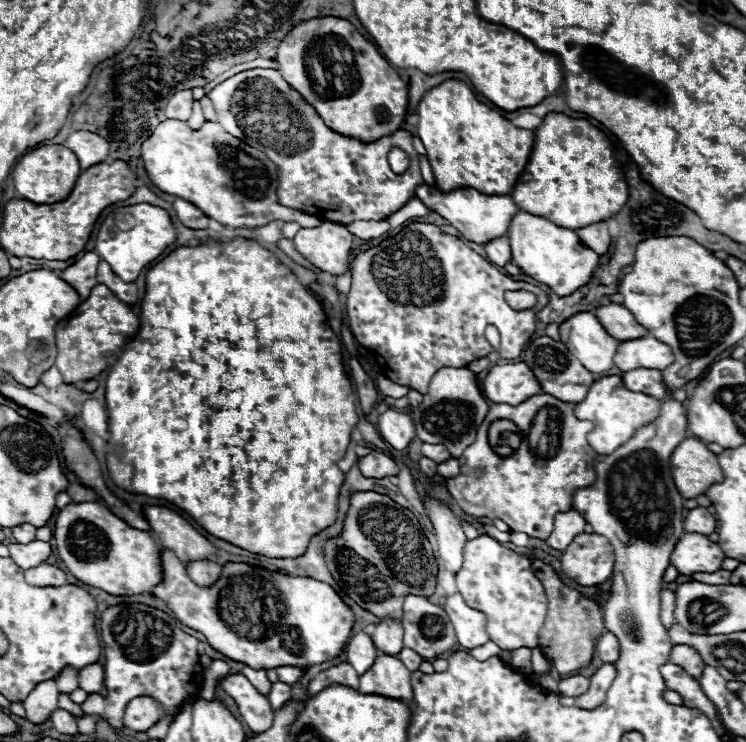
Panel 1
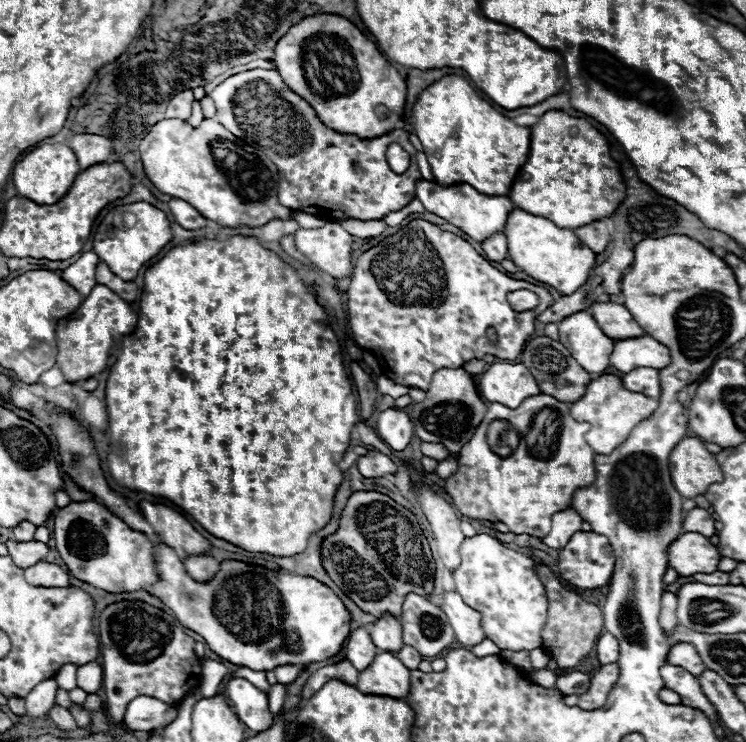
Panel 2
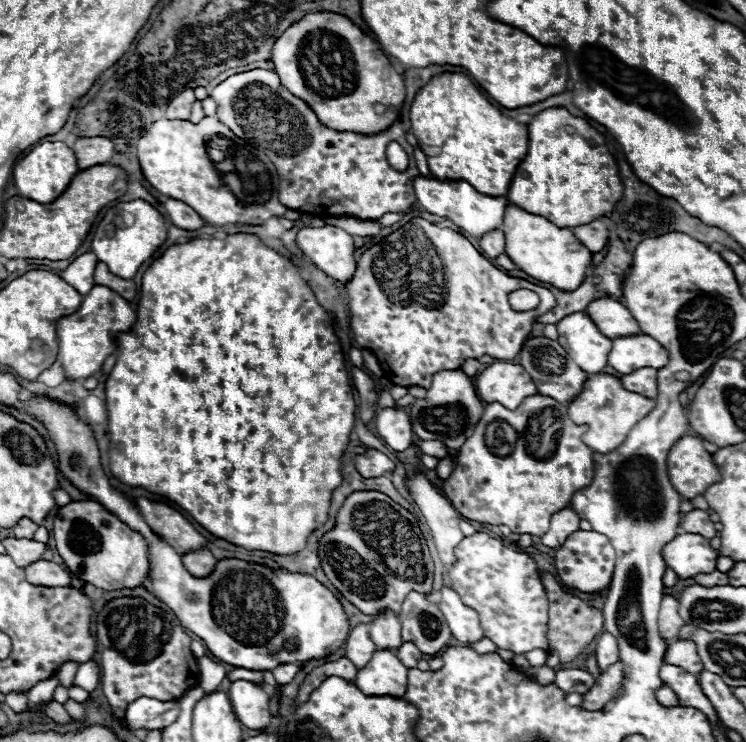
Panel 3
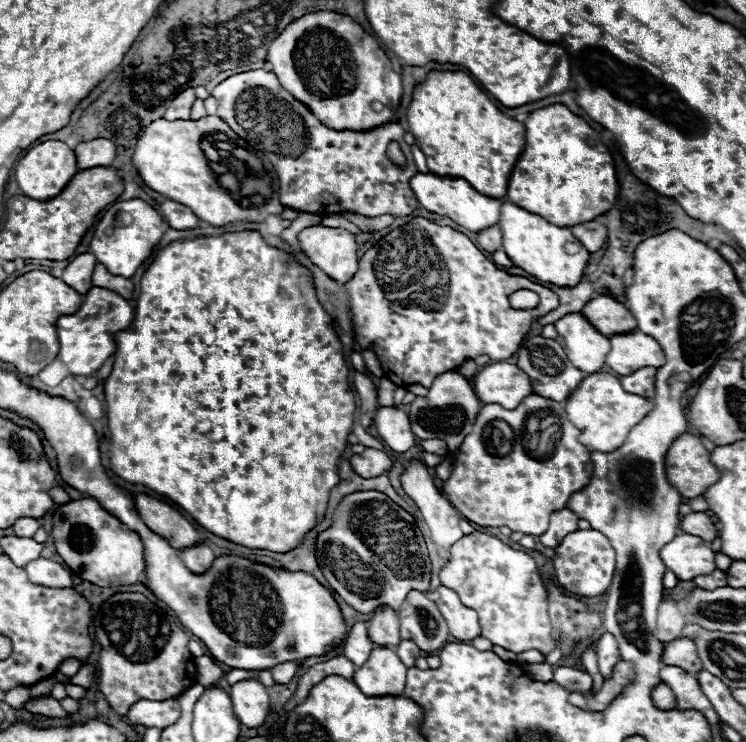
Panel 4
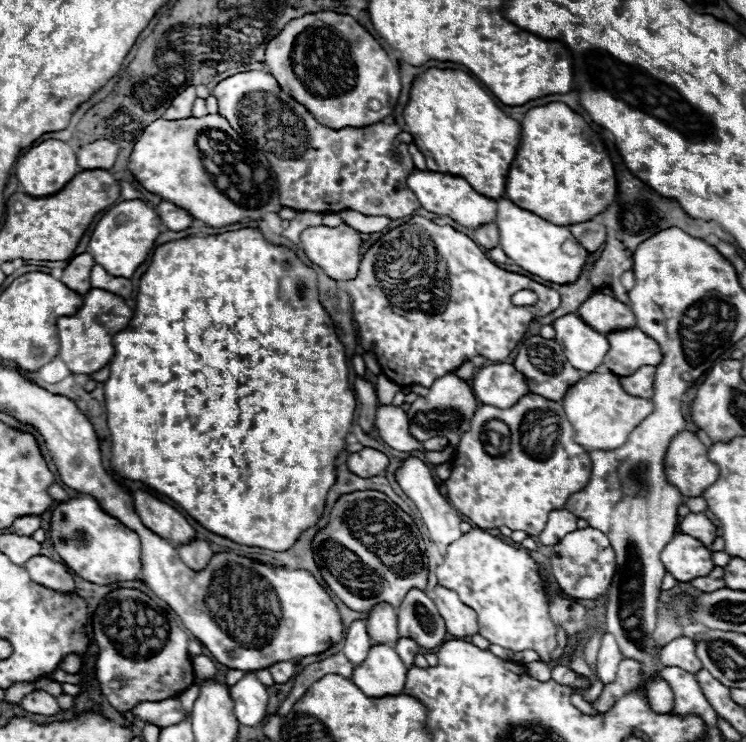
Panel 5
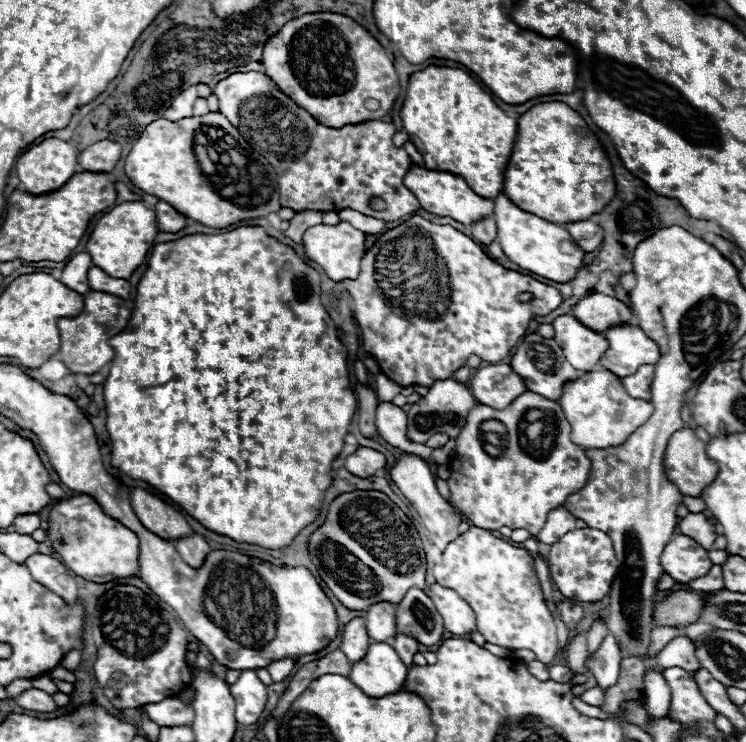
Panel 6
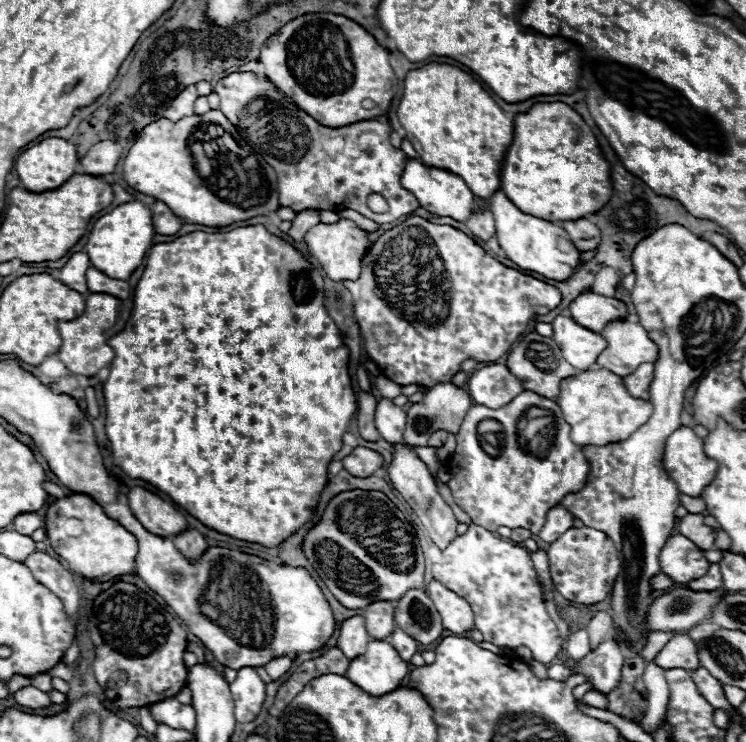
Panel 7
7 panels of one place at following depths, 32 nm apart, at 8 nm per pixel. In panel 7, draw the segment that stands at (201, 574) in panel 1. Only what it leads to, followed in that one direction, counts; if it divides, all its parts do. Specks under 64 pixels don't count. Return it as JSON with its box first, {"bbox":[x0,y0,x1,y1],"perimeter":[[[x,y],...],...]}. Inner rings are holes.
{"bbox":[172,526,208,558],"perimeter":[[[188,526],[184,532],[174,536],[172,540],[174,540],[174,546],[180,548],[180,552],[184,552],[184,556],[188,558],[198,558],[204,552],[204,548],[208,548],[204,536],[192,526]]]}

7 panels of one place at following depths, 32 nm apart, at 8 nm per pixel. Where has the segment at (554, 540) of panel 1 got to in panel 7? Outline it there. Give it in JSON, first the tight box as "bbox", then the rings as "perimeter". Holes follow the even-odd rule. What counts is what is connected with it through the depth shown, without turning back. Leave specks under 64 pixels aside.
{"bbox":[540,504,574,542],"perimeter":[[[558,504],[558,506],[554,506],[554,508],[550,508],[548,510],[548,516],[546,516],[546,524],[544,524],[544,528],[540,530],[540,538],[544,540],[544,542],[552,542],[552,540],[556,540],[556,538],[560,538],[568,528],[572,528],[574,524],[574,516],[562,506],[562,504]]]}

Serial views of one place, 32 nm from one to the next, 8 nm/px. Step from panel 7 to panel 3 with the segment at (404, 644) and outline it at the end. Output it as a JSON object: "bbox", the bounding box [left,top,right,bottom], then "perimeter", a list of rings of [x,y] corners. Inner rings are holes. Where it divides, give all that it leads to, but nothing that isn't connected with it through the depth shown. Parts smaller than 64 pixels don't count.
{"bbox":[396,642,422,668],"perimeter":[[[402,642],[402,646],[396,650],[396,656],[400,656],[400,660],[406,668],[414,668],[418,664],[418,660],[422,658],[422,652],[412,642]]]}

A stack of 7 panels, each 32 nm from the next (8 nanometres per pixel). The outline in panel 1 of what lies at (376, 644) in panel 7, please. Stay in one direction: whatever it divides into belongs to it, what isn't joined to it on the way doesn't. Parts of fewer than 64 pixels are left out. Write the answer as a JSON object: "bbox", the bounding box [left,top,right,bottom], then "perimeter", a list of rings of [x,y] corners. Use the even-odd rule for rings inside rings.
{"bbox":[358,654,412,702],"perimeter":[[[380,654],[376,656],[374,664],[360,674],[358,690],[362,694],[380,694],[408,702],[412,698],[410,670],[396,656]]]}

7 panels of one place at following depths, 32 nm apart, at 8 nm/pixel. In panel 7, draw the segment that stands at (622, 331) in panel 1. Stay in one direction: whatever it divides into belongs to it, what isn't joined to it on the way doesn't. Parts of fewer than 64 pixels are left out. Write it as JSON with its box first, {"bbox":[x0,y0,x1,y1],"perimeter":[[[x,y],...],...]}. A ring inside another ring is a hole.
{"bbox":[568,292,628,332],"perimeter":[[[582,292],[576,300],[570,302],[568,312],[572,320],[576,320],[576,324],[592,332],[600,332],[610,320],[628,316],[624,302],[616,298],[606,298],[594,292]]]}

